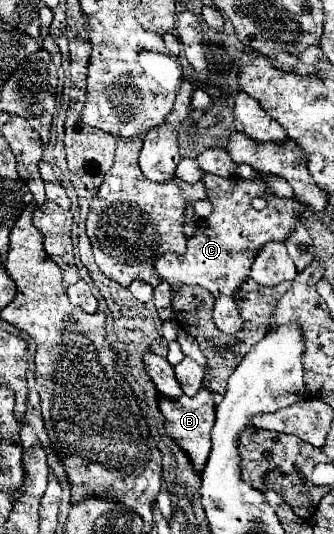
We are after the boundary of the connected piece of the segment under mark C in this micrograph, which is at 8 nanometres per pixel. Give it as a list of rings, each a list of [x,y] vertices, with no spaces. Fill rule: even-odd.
[[[237,175],[233,177],[203,177],[203,183],[209,193],[209,201],[213,205],[209,217],[205,221],[199,221],[195,225],[195,235],[187,239],[185,253],[163,253],[155,269],[159,277],[167,279],[171,283],[171,293],[175,295],[175,289],[179,285],[199,285],[215,295],[213,306],[213,321],[219,331],[233,335],[241,329],[243,321],[235,305],[235,289],[239,283],[249,277],[251,263],[255,255],[261,251],[261,247],[269,241],[285,241],[285,237],[291,233],[293,225],[297,221],[303,221],[299,215],[299,203],[295,199],[283,199],[273,197],[273,193],[267,191],[265,181],[257,177],[257,181],[245,181]],[[255,197],[267,197],[265,209],[257,211],[253,209],[251,201]]]

